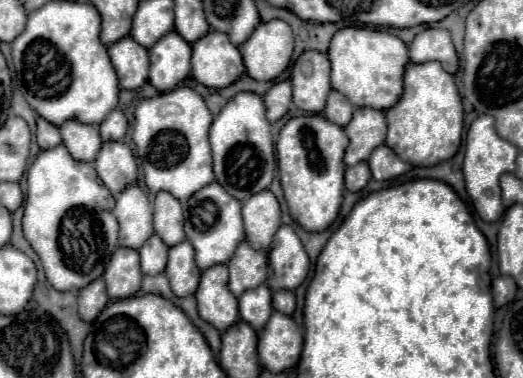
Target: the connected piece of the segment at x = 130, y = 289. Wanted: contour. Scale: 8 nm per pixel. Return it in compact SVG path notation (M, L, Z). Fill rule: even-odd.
M118 248L104 272L104 282L110 298L118 300L134 296L140 290L140 280L142 280L142 270L138 262L138 252Z

